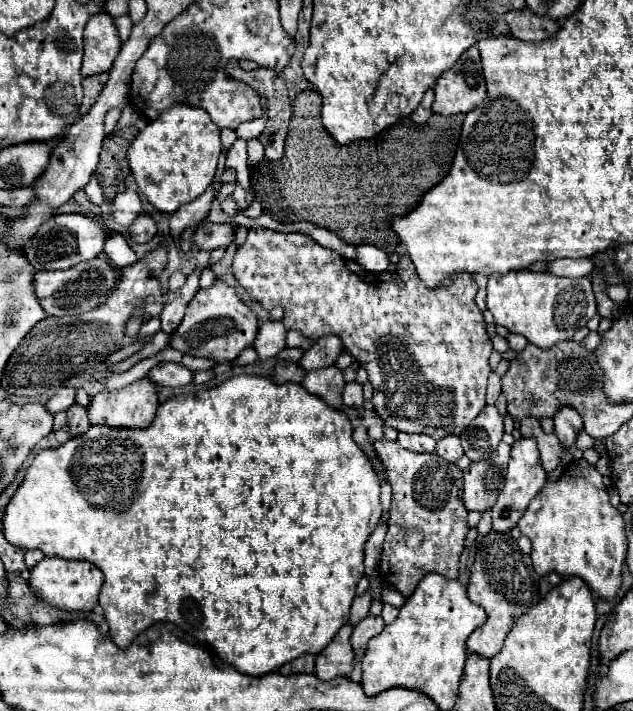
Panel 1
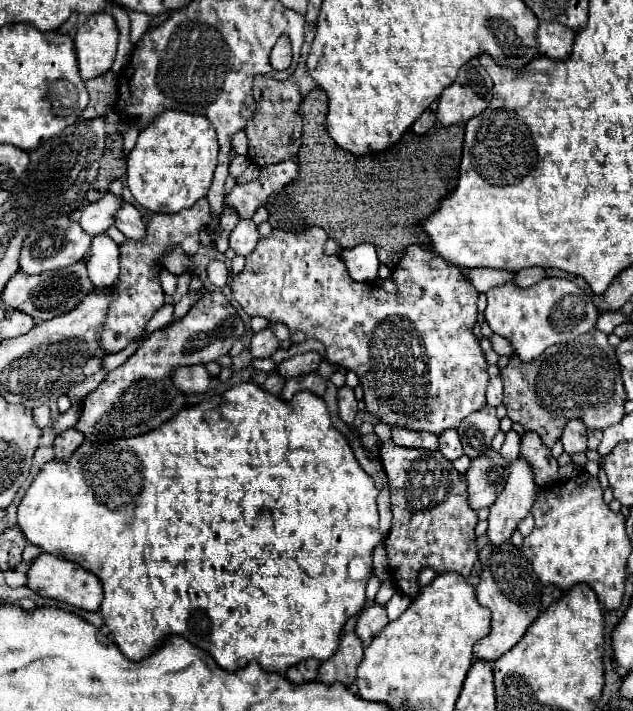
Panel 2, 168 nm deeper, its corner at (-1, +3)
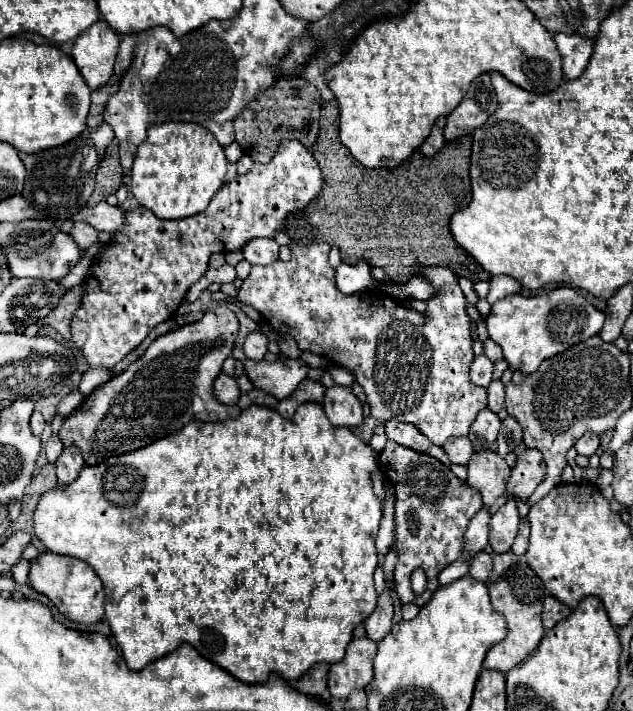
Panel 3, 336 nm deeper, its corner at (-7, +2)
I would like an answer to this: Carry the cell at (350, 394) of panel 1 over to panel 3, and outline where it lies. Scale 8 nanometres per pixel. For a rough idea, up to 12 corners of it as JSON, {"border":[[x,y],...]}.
{"border":[[327,388],[323,410],[335,426],[359,426],[363,408],[351,388]]}

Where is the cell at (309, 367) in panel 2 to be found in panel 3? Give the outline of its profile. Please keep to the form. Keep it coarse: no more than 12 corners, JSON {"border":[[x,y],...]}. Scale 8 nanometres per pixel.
{"border":[[301,358],[245,360],[255,388],[279,400],[309,374]]}

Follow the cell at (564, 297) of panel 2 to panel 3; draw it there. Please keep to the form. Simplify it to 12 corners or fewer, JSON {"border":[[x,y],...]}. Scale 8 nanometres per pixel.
{"border":[[579,290],[513,294],[489,338],[511,370],[595,336],[605,314]]}

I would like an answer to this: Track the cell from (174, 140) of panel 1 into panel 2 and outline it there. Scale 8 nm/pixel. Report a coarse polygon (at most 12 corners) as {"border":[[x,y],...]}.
{"border":[[169,111],[127,157],[153,213],[207,195],[217,165],[205,117]]}

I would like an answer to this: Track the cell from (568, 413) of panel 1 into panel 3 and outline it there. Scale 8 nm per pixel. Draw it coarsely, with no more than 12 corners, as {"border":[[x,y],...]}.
{"border":[[587,432],[575,444],[577,454],[591,456],[599,434]]}

